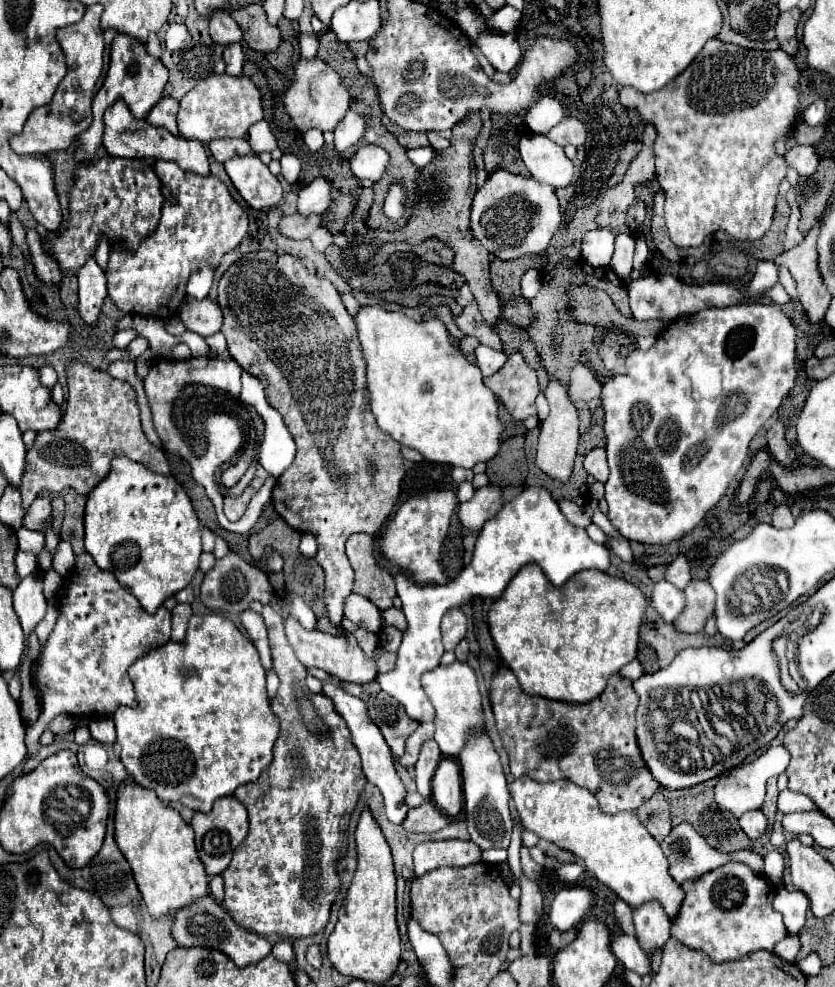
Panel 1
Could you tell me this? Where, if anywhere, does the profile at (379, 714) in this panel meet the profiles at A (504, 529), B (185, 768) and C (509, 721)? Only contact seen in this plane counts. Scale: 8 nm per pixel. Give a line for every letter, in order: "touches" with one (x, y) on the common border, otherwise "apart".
A: touches (401, 705)
B: apart
C: apart

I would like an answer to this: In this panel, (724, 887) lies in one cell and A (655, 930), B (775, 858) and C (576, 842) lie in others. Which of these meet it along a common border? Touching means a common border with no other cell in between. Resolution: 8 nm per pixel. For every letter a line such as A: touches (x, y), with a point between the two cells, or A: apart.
A: touches (670, 928)
B: touches (767, 881)
C: touches (681, 902)

